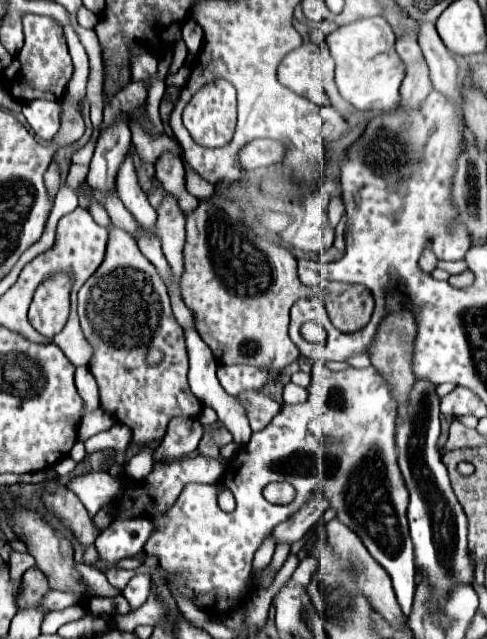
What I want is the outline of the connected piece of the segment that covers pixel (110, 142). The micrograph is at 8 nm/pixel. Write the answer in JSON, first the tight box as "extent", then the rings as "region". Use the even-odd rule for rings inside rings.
{"extent":[86,122,130,190],"region":[[[124,122],[110,124],[98,138],[94,158],[90,162],[90,174],[86,182],[96,190],[114,190],[116,172],[122,160],[126,158],[130,142],[130,130]]]}

